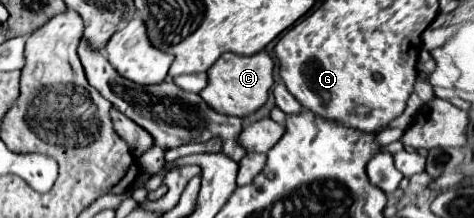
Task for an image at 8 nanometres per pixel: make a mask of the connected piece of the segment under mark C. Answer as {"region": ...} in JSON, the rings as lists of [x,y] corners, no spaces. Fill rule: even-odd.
{"region":[[[265,50],[259,54],[253,54],[249,58],[229,52],[229,54],[223,54],[209,68],[207,76],[209,76],[209,84],[199,92],[199,96],[205,100],[205,104],[219,114],[245,118],[267,102],[269,88],[273,86],[273,60]]]}

